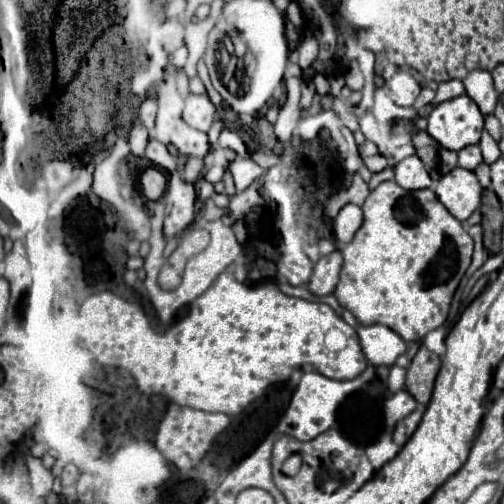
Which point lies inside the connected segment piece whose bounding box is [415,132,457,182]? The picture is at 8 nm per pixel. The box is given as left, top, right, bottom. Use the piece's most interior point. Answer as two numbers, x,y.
439,161

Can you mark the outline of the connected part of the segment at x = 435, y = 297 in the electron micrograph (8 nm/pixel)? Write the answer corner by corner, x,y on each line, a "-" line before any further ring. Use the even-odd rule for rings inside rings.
393,180
379,184
363,202
365,222
353,240
343,248
345,264
341,270
335,296
359,324
383,324
397,332
405,342
425,338
431,330
439,328
449,312
453,294
471,264
473,242
461,222
437,200
431,188
403,190

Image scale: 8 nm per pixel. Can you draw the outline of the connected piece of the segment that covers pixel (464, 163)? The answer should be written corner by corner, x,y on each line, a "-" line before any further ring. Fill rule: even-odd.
471,146
471,148
463,148
463,150
459,150
459,166
461,166
461,168
475,170
481,162
483,162
483,158
481,158
481,150
479,150
479,146

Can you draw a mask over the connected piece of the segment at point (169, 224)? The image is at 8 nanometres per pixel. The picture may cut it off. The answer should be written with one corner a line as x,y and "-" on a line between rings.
181,176
171,178
167,182
167,190
163,194
165,202
165,224
163,234
173,238
175,234
183,232
191,220
195,218
195,190
193,184
183,182

